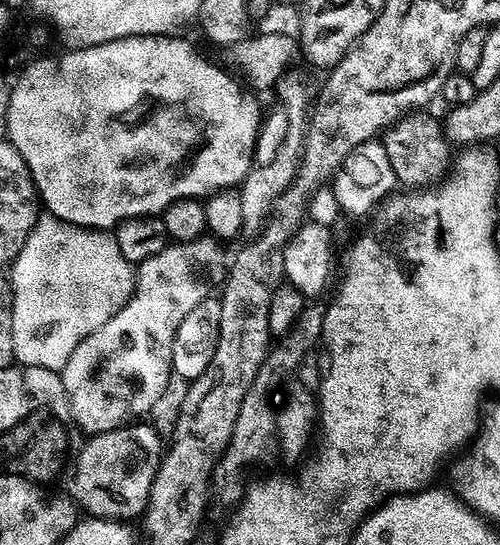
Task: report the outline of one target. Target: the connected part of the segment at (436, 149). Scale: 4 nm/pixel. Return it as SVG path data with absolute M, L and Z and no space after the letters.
M419 110L405 116L382 137L385 154L389 154L389 163L393 165L395 179L402 187L404 184L407 187L404 189L407 190L427 190L438 185L448 175L453 164L453 148L443 135L440 121L435 121L433 117L426 116L427 114L426 111Z

